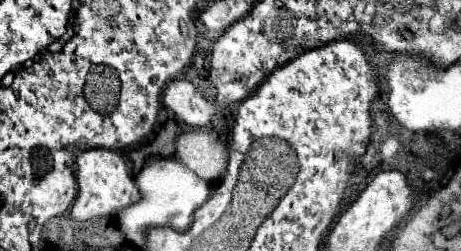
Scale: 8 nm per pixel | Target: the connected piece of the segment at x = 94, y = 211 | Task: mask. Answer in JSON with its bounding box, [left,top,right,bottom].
[71,149,141,221]

